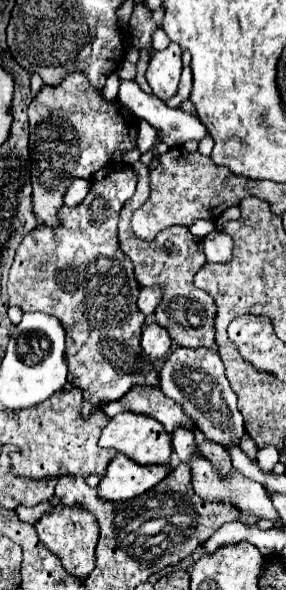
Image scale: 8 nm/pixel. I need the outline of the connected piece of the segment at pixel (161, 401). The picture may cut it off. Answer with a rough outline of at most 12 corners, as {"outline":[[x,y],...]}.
{"outline":[[134,386],[106,406],[106,416],[146,414],[168,432],[192,430],[182,408],[158,386]]}

